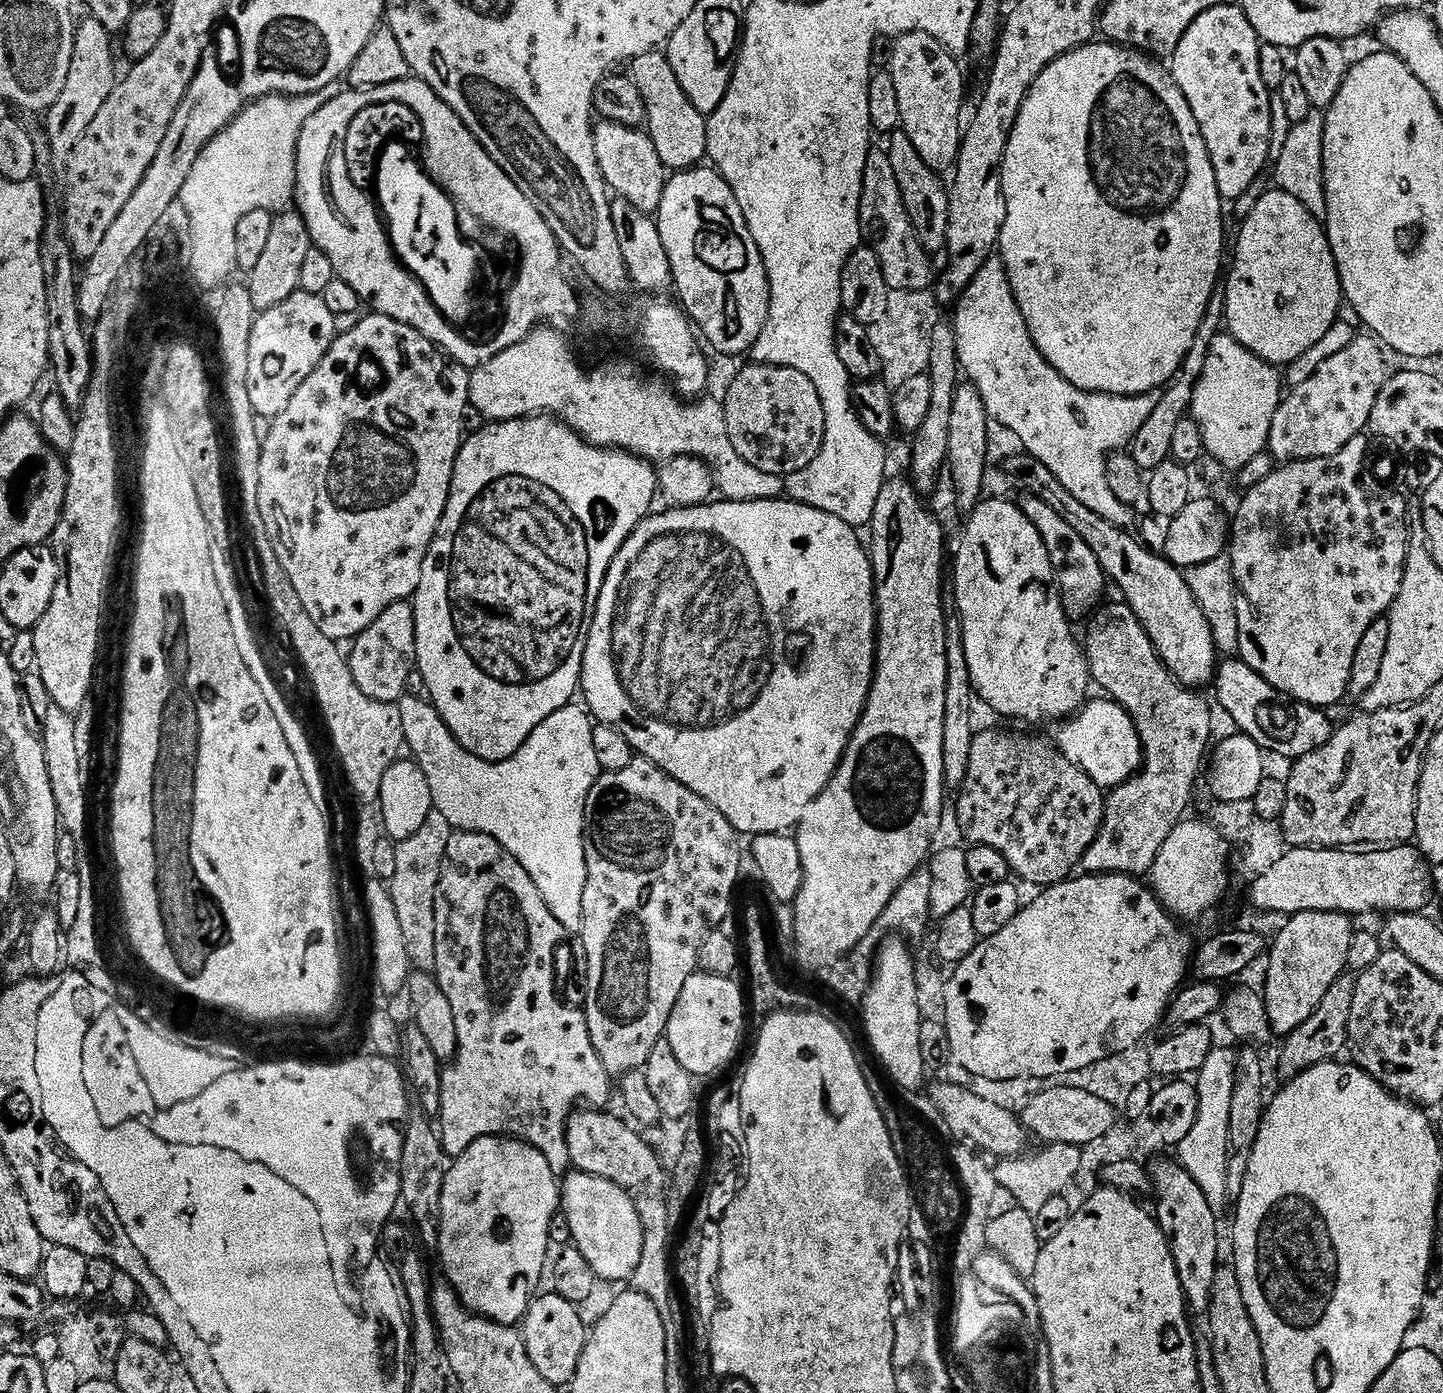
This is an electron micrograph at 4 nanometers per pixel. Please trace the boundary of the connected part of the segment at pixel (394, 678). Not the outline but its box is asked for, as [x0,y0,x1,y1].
[350,602,416,704]

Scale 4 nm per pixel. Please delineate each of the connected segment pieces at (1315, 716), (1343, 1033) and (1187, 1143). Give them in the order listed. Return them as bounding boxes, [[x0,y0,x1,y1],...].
[[1214,658,1334,762],[1280,974,1355,1077],[1178,1083,1232,1209]]

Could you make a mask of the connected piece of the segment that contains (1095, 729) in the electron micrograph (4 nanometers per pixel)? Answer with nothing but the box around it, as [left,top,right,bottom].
[1054,698,1144,790]

